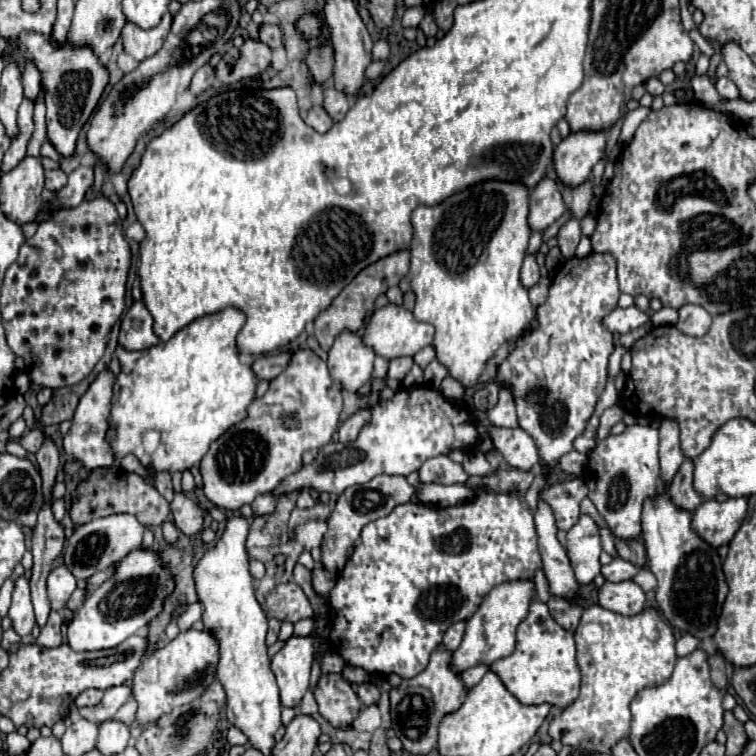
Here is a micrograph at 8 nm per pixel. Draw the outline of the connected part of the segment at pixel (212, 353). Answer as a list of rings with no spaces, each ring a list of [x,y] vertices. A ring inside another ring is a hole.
[[[225,308],[193,320],[171,340],[139,354],[118,345],[121,372],[113,384],[111,436],[107,438],[115,458],[135,454],[145,468],[185,472],[201,462],[211,442],[247,416],[259,380],[249,364],[239,362],[235,336],[243,324],[245,316],[237,308]],[[147,430],[161,434],[161,444],[151,456],[145,454],[141,442],[141,434]]]

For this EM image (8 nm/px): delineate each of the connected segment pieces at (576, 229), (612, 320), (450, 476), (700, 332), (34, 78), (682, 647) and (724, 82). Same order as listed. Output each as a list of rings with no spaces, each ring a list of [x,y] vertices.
[[[571,218],[567,220],[559,232],[557,232],[557,242],[559,242],[559,248],[561,248],[561,254],[565,260],[573,258],[575,256],[575,248],[579,244],[579,238],[581,238],[581,226],[579,226],[579,220],[577,218]]]
[[[629,306],[629,308],[615,308],[613,312],[609,312],[609,316],[605,316],[603,324],[605,328],[609,328],[609,332],[617,332],[617,334],[627,334],[643,324],[649,322],[649,314],[641,312],[637,306]]]
[[[435,456],[427,460],[421,470],[421,482],[437,482],[437,484],[465,484],[469,474],[461,464],[453,462],[449,456]]]
[[[685,304],[679,308],[679,318],[675,326],[687,336],[705,336],[711,322],[713,322],[713,316],[705,312],[705,308],[695,304]]]
[[[27,62],[25,70],[23,70],[23,94],[25,98],[29,98],[31,102],[37,100],[41,90],[41,78],[39,78],[39,70],[35,68],[33,62]]]
[[[683,634],[683,636],[677,640],[677,656],[687,656],[689,652],[693,652],[693,650],[697,648],[697,644],[699,644],[697,638]]]
[[[719,78],[715,86],[717,86],[717,92],[719,92],[721,98],[727,98],[727,100],[739,98],[739,90],[737,90],[737,86],[729,78]]]

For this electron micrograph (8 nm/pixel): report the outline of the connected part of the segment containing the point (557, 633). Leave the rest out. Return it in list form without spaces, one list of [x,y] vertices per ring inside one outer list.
[[[533,600],[529,614],[517,626],[517,648],[511,656],[497,660],[491,670],[497,670],[501,682],[521,704],[551,704],[567,708],[579,696],[579,668],[575,656],[573,632],[561,628],[549,614],[547,604]]]

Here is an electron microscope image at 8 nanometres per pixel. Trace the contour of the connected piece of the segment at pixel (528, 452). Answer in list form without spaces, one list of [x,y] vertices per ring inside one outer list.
[[[491,426],[489,436],[495,444],[495,450],[499,450],[503,454],[505,462],[511,468],[531,470],[539,462],[537,446],[525,430],[521,430],[521,428],[509,430],[509,428]]]

